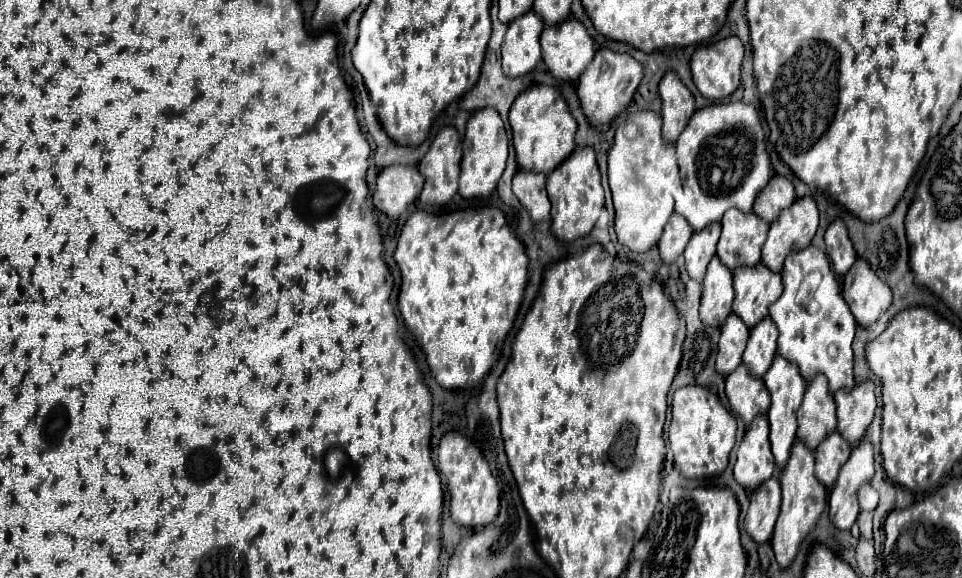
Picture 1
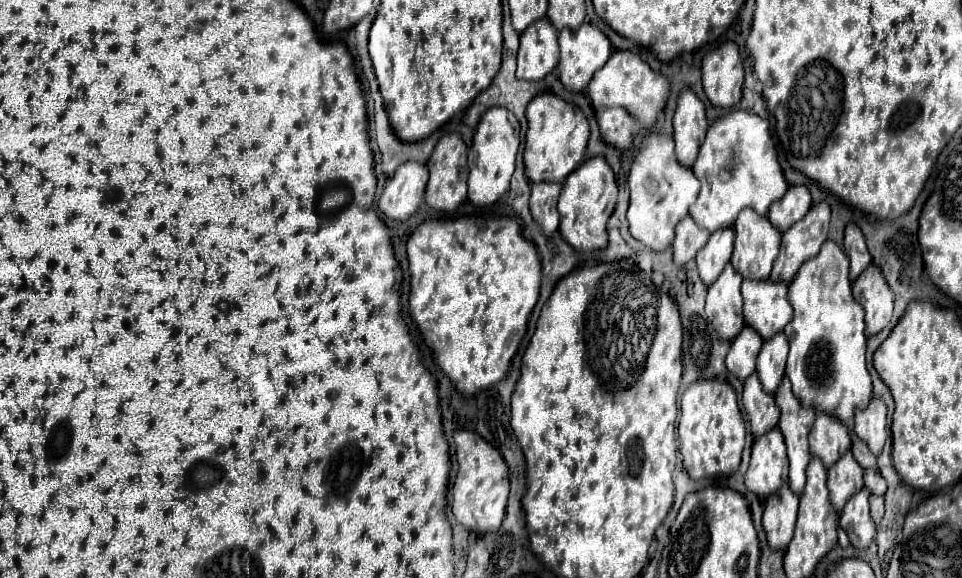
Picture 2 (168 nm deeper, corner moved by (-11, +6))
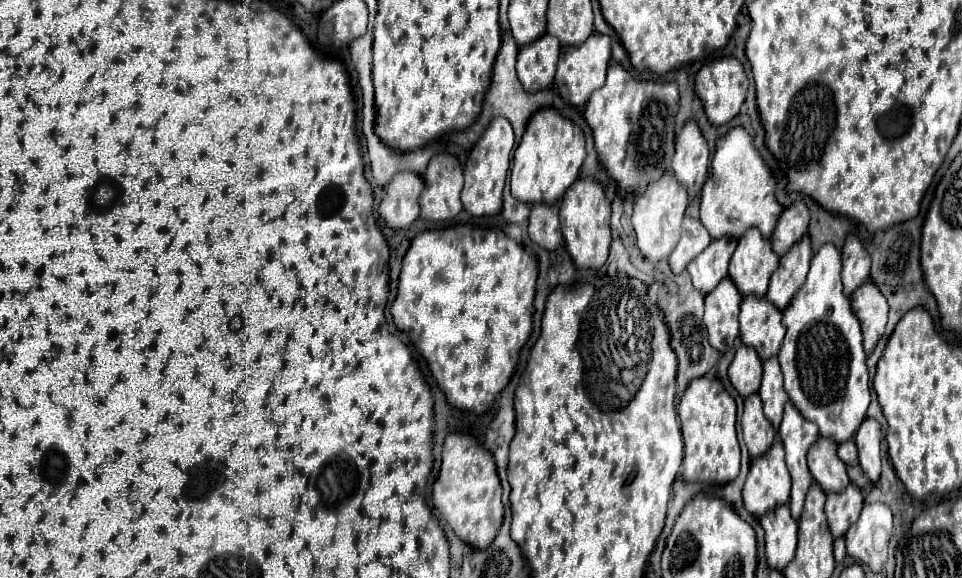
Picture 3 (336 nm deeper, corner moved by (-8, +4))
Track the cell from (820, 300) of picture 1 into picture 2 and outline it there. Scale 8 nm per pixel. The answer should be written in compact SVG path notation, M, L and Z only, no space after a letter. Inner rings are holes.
M826 240L818 256L806 260L800 266L796 278L788 288L788 294L794 316L784 328L784 334L790 342L786 376L792 382L794 394L804 404L814 404L818 412L840 418L850 428L856 462L864 470L878 470L876 456L852 432L854 410L866 406L866 402L870 400L872 382L864 362L864 310L850 292L848 258L844 250L832 240Z

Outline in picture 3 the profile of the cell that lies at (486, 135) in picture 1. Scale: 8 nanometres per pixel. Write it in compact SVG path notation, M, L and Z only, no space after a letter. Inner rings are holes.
M499 116L489 124L489 128L483 132L481 140L471 150L471 154L465 162L465 186L461 192L461 202L471 216L499 214L501 204L503 204L501 194L503 194L507 170L509 170L509 156L511 156L513 144L515 144L513 128L511 128L509 120L503 120Z

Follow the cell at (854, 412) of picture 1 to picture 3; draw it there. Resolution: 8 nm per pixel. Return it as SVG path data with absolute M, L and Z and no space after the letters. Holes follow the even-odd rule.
M863 420L855 432L855 444L859 452L859 466L863 468L871 486L877 484L881 476L881 426L877 420Z

